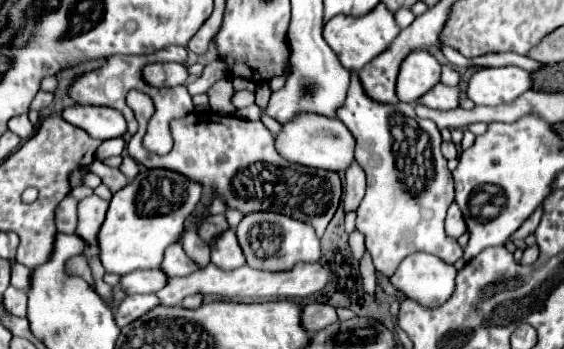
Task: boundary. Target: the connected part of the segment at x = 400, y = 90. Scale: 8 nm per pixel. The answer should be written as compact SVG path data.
M414 51L400 67L396 95L400 101L414 103L436 83L440 83L440 63L428 51Z

